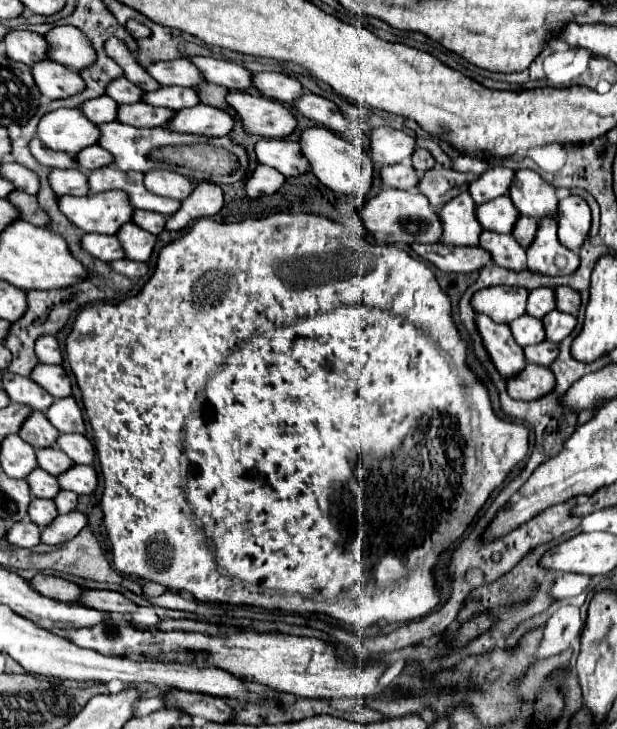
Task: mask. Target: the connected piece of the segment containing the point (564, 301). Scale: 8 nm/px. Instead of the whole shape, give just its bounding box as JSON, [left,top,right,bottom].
[554,285,580,315]

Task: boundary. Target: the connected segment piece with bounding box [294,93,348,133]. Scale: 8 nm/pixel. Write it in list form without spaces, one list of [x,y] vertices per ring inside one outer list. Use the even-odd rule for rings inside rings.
[[[304,93],[298,101],[294,101],[294,107],[298,113],[302,113],[306,119],[312,119],[316,121],[318,125],[324,125],[326,129],[330,131],[336,131],[336,133],[342,133],[348,129],[348,121],[344,119],[344,115],[340,113],[340,109],[320,97],[320,95],[314,95],[314,93]]]

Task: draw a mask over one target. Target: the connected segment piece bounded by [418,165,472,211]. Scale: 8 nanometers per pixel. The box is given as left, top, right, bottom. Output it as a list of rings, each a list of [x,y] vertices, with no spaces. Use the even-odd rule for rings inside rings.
[[[436,165],[428,169],[428,173],[418,175],[418,191],[428,197],[432,209],[436,211],[452,197],[464,193],[468,189],[470,179],[472,179],[470,175]]]

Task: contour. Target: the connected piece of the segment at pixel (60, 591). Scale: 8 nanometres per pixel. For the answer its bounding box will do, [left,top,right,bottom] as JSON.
[30,573,84,603]

